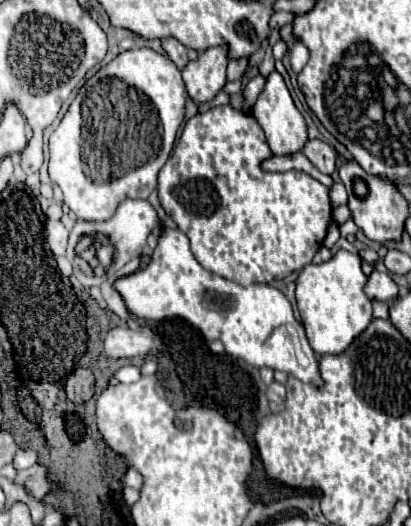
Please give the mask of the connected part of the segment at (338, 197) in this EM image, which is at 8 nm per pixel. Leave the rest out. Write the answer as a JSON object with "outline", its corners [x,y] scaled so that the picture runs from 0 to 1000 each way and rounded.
{"outline":[[[810,350],[810,354],[805,354],[805,392],[810,392],[810,399],[815,399],[815,395],[825,395],[830,388],[844,388],[839,354],[835,354],[835,350]]]}

